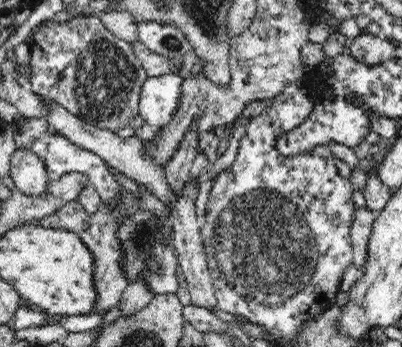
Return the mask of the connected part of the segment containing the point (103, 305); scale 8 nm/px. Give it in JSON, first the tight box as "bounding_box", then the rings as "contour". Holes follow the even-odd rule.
{"bounding_box":[39,192,139,316],"contour":[[[123,192],[122,209],[118,211],[107,211],[105,205],[100,205],[100,209],[92,215],[87,215],[83,205],[77,201],[66,203],[64,207],[57,209],[50,217],[45,217],[39,220],[39,225],[47,228],[65,229],[80,238],[80,241],[86,246],[93,259],[93,288],[96,292],[96,303],[92,307],[90,315],[105,316],[112,309],[119,305],[121,296],[126,292],[128,287],[127,279],[122,273],[121,265],[121,249],[117,242],[117,221],[123,220],[128,214],[131,214],[138,206],[139,201],[131,195],[131,193]],[[112,214],[116,214],[116,219],[113,219]]]}

